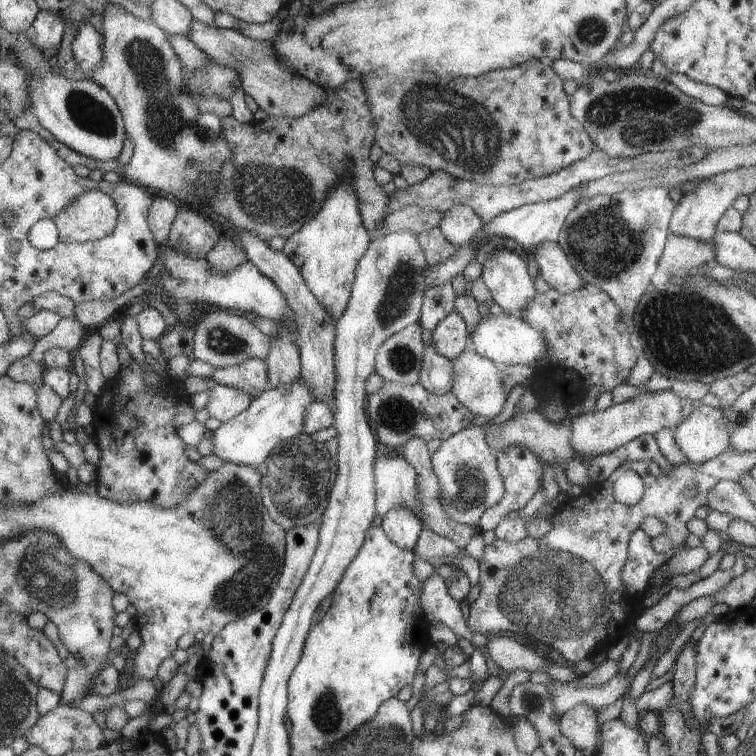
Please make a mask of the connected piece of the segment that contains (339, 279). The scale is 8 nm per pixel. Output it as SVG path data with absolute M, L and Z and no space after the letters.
M343 177L327 195L326 204L322 205L318 214L285 240L282 252L297 265L314 296L338 322L352 298L357 264L364 258L371 242L372 238L361 217L357 193L351 185L351 177Z

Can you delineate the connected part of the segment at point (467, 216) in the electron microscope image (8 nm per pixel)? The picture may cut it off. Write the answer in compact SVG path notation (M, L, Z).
M456 205L443 212L439 227L444 237L460 247L474 238L482 223L482 217L470 205Z

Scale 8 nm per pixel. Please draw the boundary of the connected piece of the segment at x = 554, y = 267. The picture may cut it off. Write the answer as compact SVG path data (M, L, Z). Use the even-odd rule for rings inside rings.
M556 241L541 242L534 254L540 276L548 282L550 288L558 289L561 293L571 293L586 286L585 280L570 264L564 250Z

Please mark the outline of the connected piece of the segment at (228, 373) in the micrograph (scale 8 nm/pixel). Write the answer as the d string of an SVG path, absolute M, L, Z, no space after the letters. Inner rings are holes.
M252 357L236 366L224 367L214 370L211 378L218 385L236 387L238 390L246 391L256 398L262 391L266 390L268 378L266 378L266 364L264 359Z

